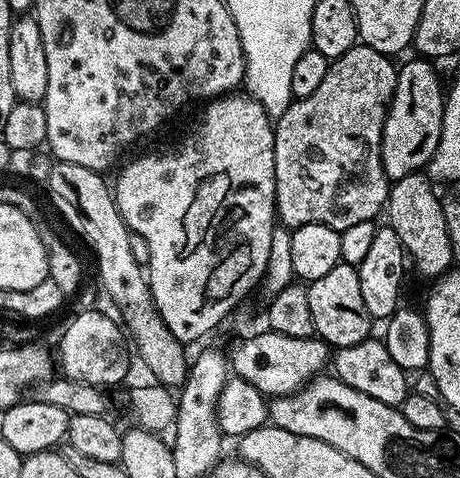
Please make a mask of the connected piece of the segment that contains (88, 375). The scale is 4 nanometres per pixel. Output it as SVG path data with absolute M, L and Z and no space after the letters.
M89 308L66 326L61 336L61 356L59 352L60 375L75 382L93 384L102 390L110 390L128 378L131 344L124 327L114 320L105 312Z

